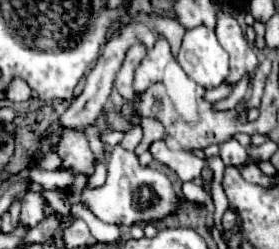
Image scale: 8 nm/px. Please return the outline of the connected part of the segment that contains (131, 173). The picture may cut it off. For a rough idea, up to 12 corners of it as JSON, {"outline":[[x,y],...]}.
{"outline":[[121,146],[85,204],[107,224],[173,214],[169,178]]}

